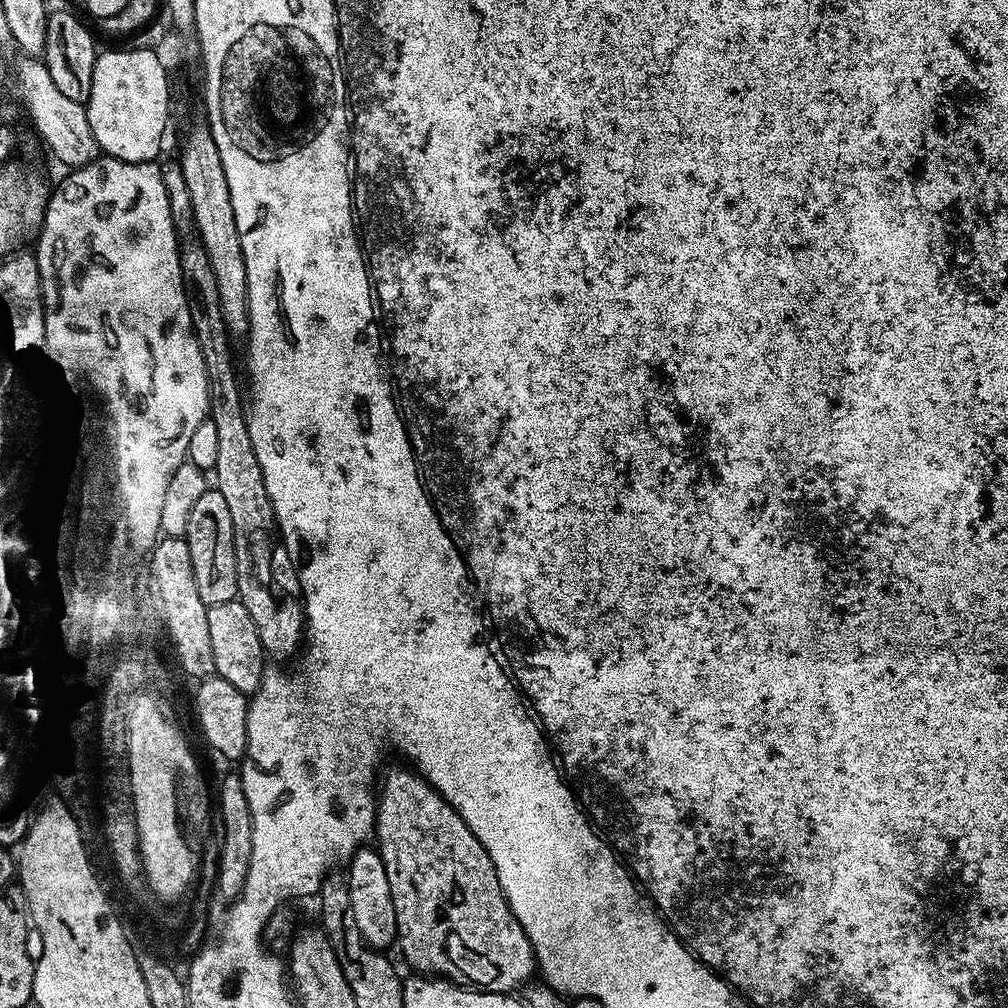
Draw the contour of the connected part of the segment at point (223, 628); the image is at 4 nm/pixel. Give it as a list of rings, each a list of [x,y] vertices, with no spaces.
[[[239,598],[210,604],[206,623],[210,629],[210,646],[214,649],[215,675],[226,678],[230,686],[238,686],[240,692],[255,694],[264,680],[266,653],[258,638],[258,626],[254,626],[254,618],[250,618],[246,606],[242,606]]]

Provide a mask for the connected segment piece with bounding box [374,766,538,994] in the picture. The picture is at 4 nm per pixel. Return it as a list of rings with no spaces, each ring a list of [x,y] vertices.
[[[408,766],[403,767],[392,768],[385,776],[383,773],[382,783],[378,788],[376,827],[374,829],[374,840],[377,840],[375,843],[378,845],[382,862],[386,866],[386,878],[390,881],[390,898],[394,898],[394,918],[396,919],[398,949],[400,948],[401,954],[404,955],[405,962],[416,971],[413,973],[431,974],[433,977],[443,978],[453,985],[467,986],[469,989],[481,992],[515,993],[517,991],[516,987],[519,989],[521,985],[531,981],[537,975],[536,952],[532,948],[532,943],[526,934],[526,930],[522,930],[518,918],[512,913],[510,906],[506,902],[502,886],[498,882],[498,874],[496,873],[494,862],[490,858],[490,854],[486,854],[482,842],[478,842],[478,838],[474,838],[470,826],[466,826],[466,822],[462,822],[460,815],[440,797],[440,793],[419,772]]]

